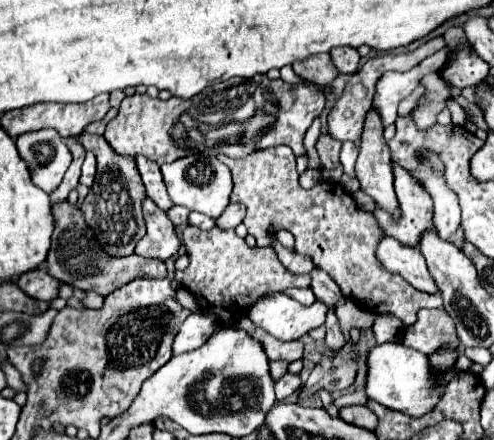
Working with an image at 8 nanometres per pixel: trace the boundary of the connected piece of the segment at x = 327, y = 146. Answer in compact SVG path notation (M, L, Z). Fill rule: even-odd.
M321 134L317 140L317 152L321 158L321 164L325 170L333 170L339 166L339 152L341 152L341 142L331 138L329 134Z

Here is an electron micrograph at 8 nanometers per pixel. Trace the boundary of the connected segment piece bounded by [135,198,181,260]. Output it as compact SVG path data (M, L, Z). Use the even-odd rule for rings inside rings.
M143 198L143 218L147 224L147 234L139 240L135 254L159 260L177 256L181 242L175 234L175 228L165 212L151 198Z

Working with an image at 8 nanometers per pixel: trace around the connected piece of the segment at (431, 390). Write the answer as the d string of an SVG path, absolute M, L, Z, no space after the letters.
M385 342L375 344L367 352L367 382L365 382L365 394L367 398L393 408L407 412L411 416L423 416L427 414L435 402L441 396L443 378L433 378L427 366L427 356L423 352L417 352L401 342Z

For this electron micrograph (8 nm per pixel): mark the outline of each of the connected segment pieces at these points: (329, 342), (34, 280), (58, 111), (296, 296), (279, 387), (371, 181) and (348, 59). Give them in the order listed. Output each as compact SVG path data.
M329 308L325 328L327 328L325 346L327 346L331 352L337 352L337 350L345 344L345 338L343 338L343 334L339 332L339 324L337 324L337 316L335 316L335 310L333 310L333 308Z
M37 268L37 270L29 270L25 272L19 280L17 280L17 286L29 294L31 298L37 298L37 300L43 300L43 302L49 302L57 296L57 288L59 288L59 282L55 278L51 278L45 270Z
M99 94L89 102L83 104L35 104L29 108L21 108L21 110L11 110L5 112L1 118L1 126L3 130L13 138L25 134L25 132L33 132L33 130L41 130L41 128L55 128L63 138L69 136L77 136L83 132L83 128L95 120L101 120L107 110L109 110L109 94Z
M287 288L285 294L291 296L293 300L303 300L305 306L311 306L315 302L315 296L313 296L313 292L309 288Z
M287 372L283 378L279 378L279 382L275 382L275 392L277 392L277 400L285 400L289 398L295 390L301 388L301 378L299 374L291 374Z
M369 112L365 118L365 126L363 126L363 134L361 134L361 144L359 144L359 156L355 162L355 174L357 180L361 184L361 192L365 192L367 196L371 196L375 200L375 204L385 210L387 214L391 214L393 222L399 220L401 210L399 210L399 202L393 190L393 170L391 170L391 156L389 156L389 146L383 138L383 126L379 122L379 114Z
M339 46L339 48L333 48L331 52L331 60L333 64L337 66L339 72L345 72L345 74L353 74L355 70L359 70L359 52L351 46Z

